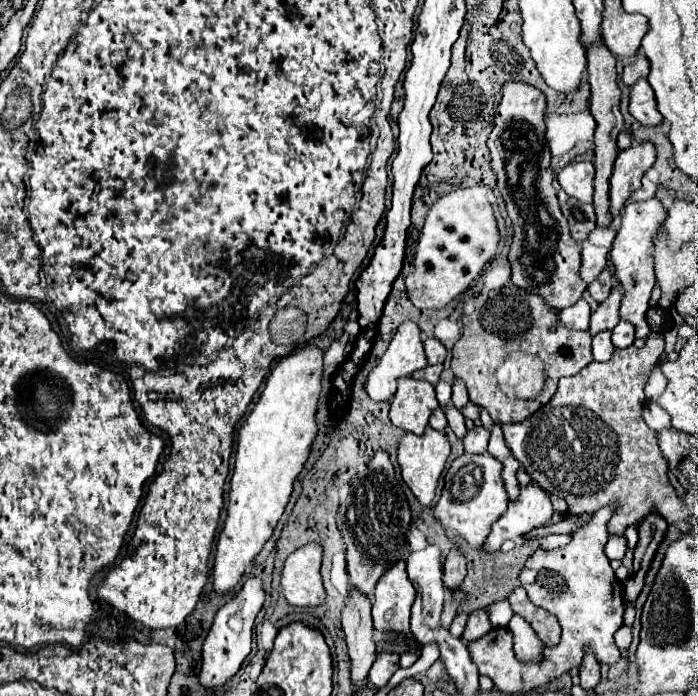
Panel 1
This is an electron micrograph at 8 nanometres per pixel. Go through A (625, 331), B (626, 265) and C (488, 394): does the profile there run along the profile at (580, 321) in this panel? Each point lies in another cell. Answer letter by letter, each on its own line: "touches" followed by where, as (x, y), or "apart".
A: apart
B: apart
C: touches (565, 325)

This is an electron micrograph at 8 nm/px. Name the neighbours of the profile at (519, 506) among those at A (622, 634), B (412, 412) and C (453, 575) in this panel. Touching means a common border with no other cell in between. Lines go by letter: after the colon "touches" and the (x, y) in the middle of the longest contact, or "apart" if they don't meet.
A: apart
B: apart
C: apart

